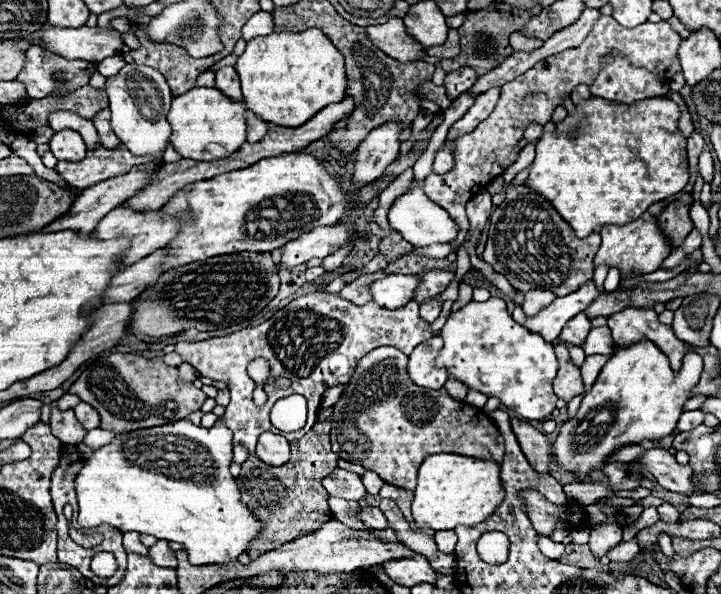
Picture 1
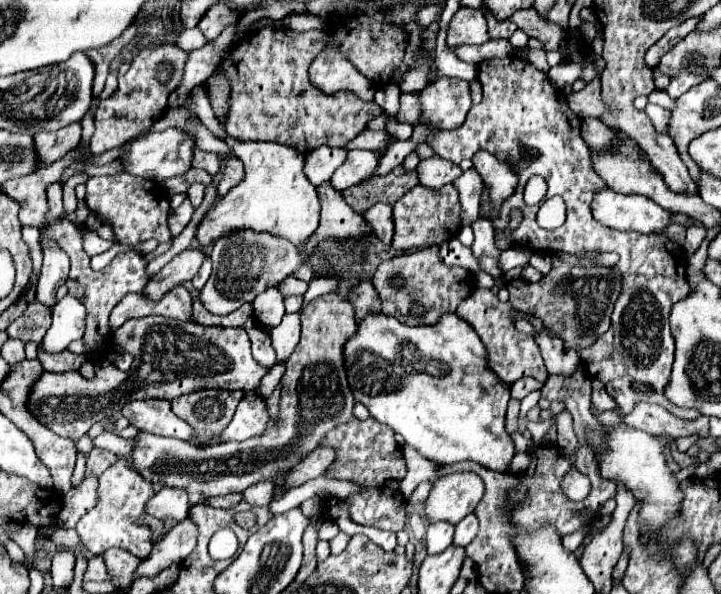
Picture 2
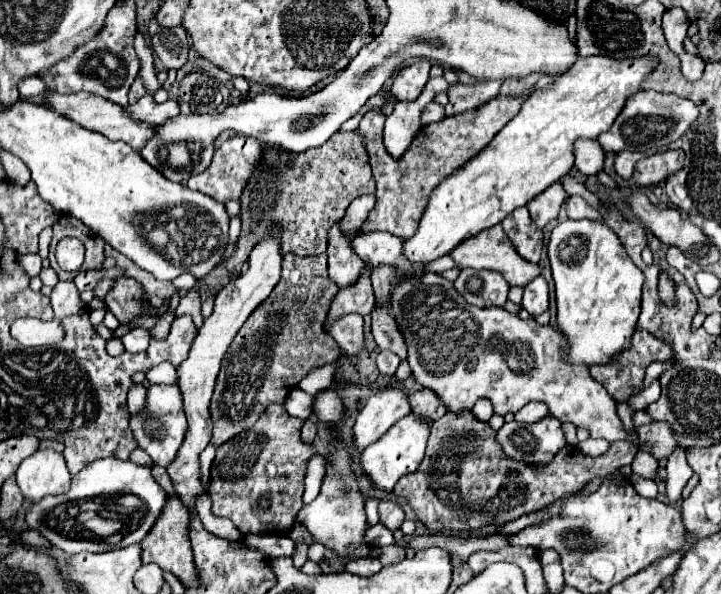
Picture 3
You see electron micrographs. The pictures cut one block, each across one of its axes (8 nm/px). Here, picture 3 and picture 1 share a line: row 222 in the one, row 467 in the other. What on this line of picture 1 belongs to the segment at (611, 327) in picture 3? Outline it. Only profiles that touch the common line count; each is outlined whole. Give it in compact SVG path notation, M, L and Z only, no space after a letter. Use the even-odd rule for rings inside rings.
M640 340L616 352L604 364L592 390L584 396L580 410L560 428L552 444L554 462L584 480L592 470L604 468L608 458L622 446L640 444L642 440L660 440L672 434L690 390L700 380L700 372L702 358L690 352L684 356L682 370L674 374L668 358L650 340Z

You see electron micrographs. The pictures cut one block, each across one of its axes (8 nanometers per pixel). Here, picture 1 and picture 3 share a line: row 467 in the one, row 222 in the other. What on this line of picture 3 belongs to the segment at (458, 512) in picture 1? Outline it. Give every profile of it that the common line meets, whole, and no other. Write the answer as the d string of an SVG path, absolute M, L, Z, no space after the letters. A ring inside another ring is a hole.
M588 56L578 58L574 66L560 78L556 78L548 88L536 90L530 94L524 102L520 112L514 120L510 120L508 126L504 126L494 140L470 162L466 162L460 170L450 174L432 194L428 200L428 206L422 214L418 232L404 242L404 254L414 264L412 274L420 276L424 274L424 264L430 260L436 260L440 256L446 256L454 246L458 246L462 240L470 238L472 234L478 234L498 222L502 222L512 210L526 206L534 196L542 194L550 184L558 182L566 174L570 174L574 166L574 142L578 138L590 138L598 140L600 134L610 130L618 114L622 112L622 106L626 104L626 98L634 96L642 90L642 82L656 72L658 58L656 56L638 56L638 58L610 58L610 56Z

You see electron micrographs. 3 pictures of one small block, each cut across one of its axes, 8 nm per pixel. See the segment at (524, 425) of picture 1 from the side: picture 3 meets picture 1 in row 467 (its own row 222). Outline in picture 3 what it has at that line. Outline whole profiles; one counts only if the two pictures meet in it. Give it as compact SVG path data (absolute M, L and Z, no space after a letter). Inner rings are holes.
M554 182L550 188L546 188L542 194L532 198L526 208L530 210L530 218L538 228L544 228L548 222L558 218L558 212L562 208L562 202L566 198L566 192L560 182Z

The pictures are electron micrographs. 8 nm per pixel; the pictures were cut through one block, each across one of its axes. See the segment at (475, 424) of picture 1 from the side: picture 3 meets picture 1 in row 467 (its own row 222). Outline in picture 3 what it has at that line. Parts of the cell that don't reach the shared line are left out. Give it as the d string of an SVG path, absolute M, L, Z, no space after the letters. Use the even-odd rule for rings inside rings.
M530 88L522 96L496 96L494 100L490 100L488 104L480 106L474 112L446 116L440 122L424 126L414 136L414 142L408 146L402 158L390 158L390 154L386 154L386 146L382 142L382 128L386 114L382 112L382 108L368 110L360 120L358 132L364 138L364 146L370 156L378 190L376 190L376 204L361 228L362 233L384 230L394 236L400 236L402 240L412 238L422 218L422 212L426 210L428 194L454 170L462 168L468 160L472 160L486 144L490 144L490 140L518 114L520 104L532 92L534 88Z

